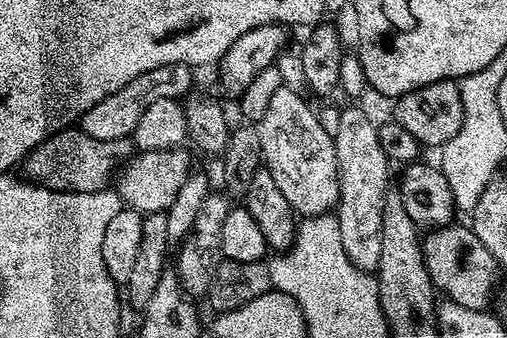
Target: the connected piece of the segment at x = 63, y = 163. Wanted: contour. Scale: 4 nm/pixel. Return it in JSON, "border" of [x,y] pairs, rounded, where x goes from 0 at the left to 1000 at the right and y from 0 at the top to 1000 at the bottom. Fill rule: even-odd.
{"border":[[[138,376],[103,393],[91,417],[71,429],[41,479],[37,500],[49,509],[43,512],[47,533],[83,547],[89,559],[107,559],[118,571],[197,571],[213,550],[207,544],[215,521],[219,536],[233,491],[252,476],[264,453],[260,414],[189,417],[158,376]]]}

